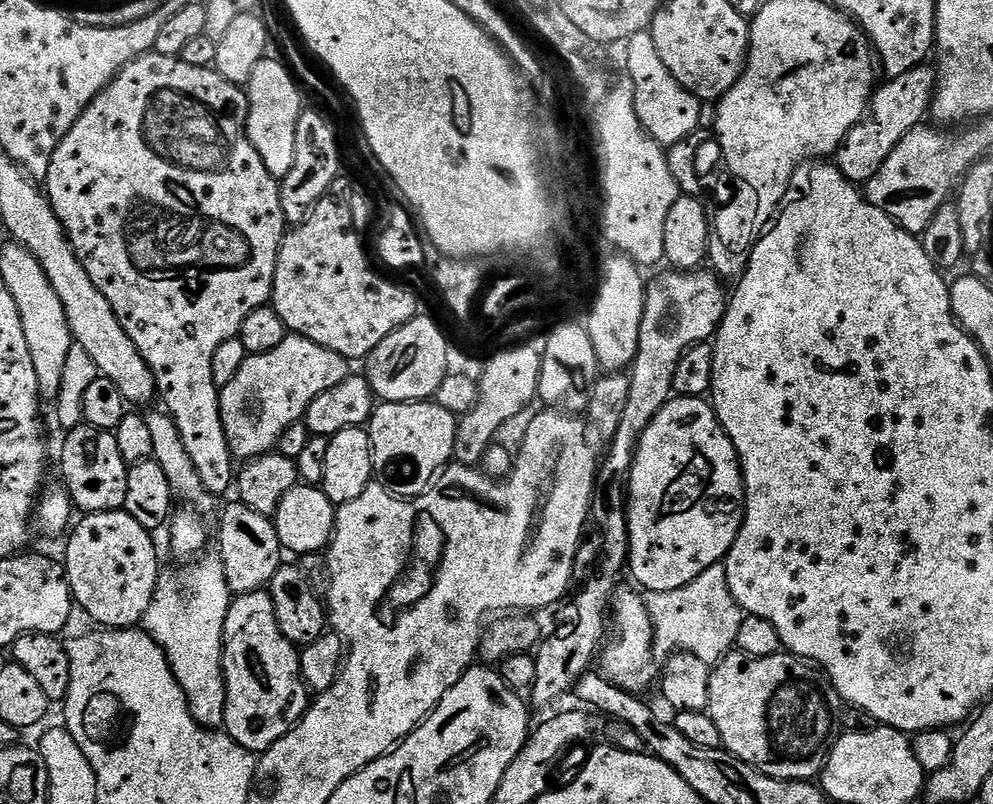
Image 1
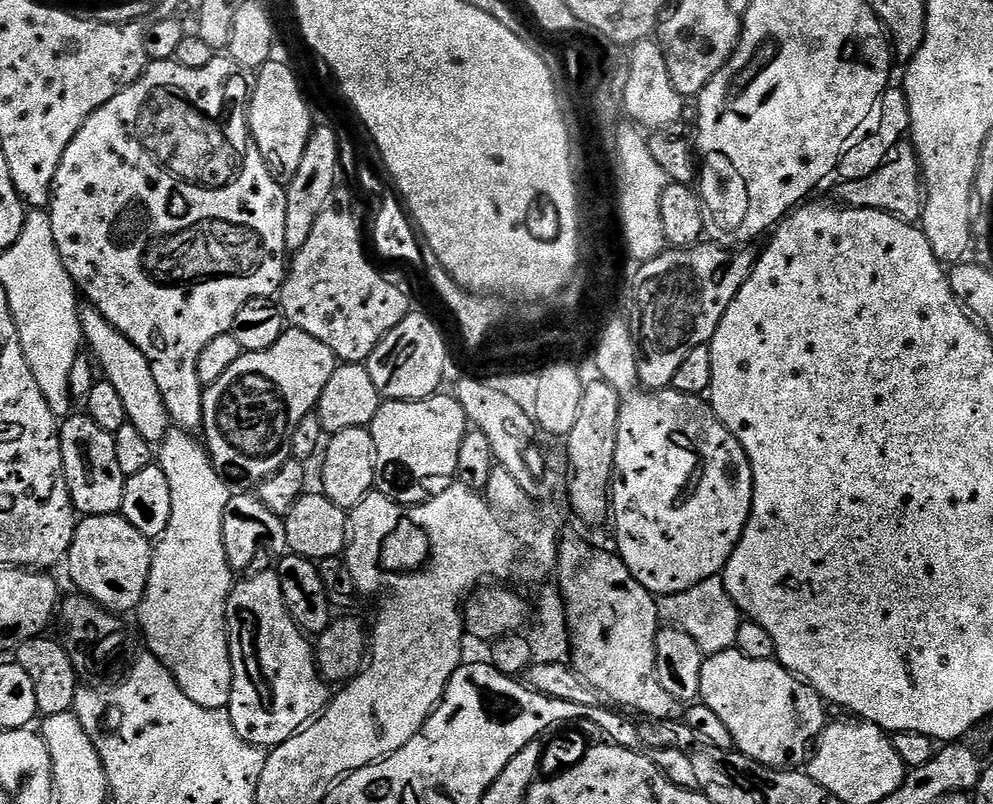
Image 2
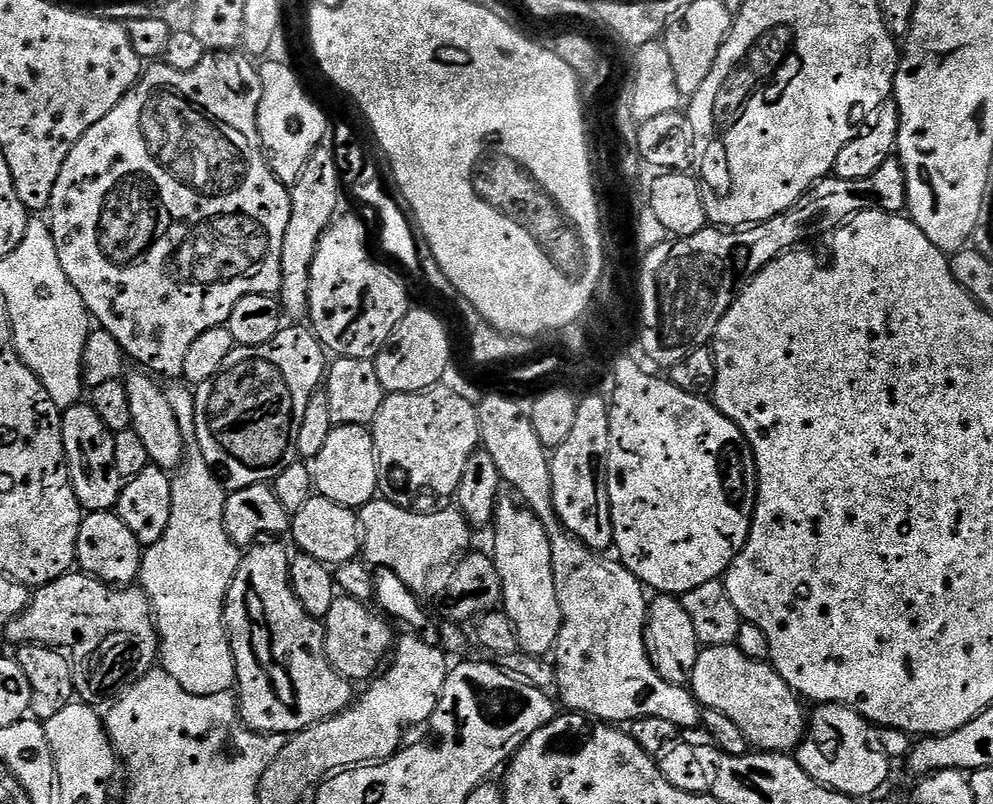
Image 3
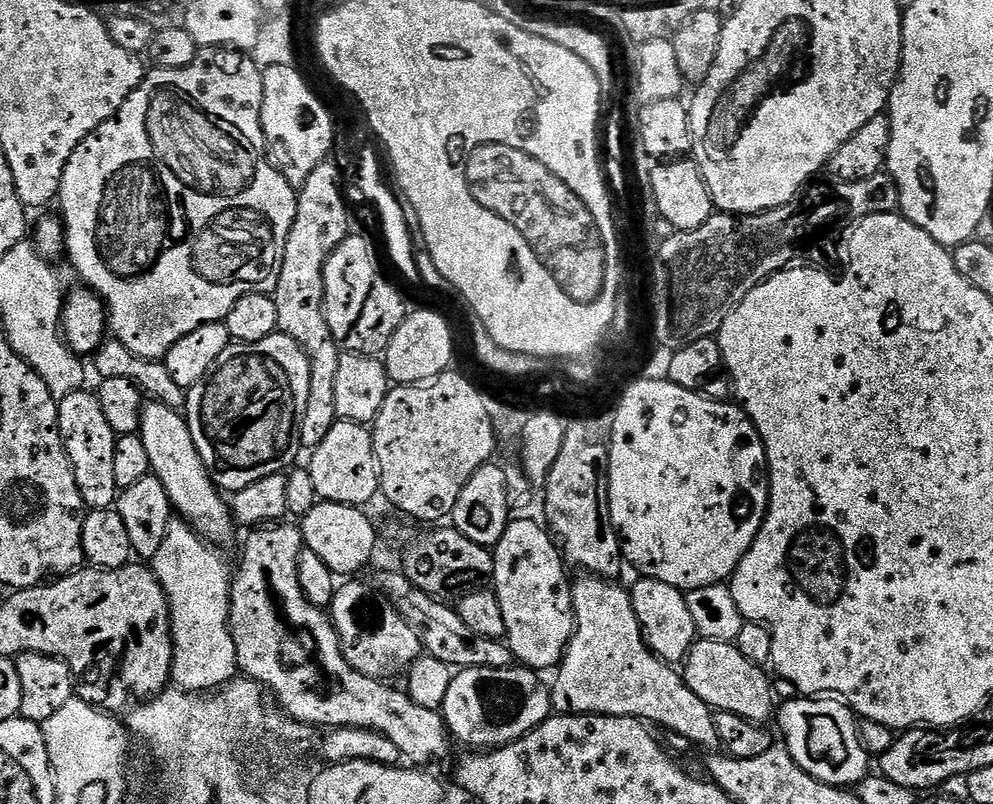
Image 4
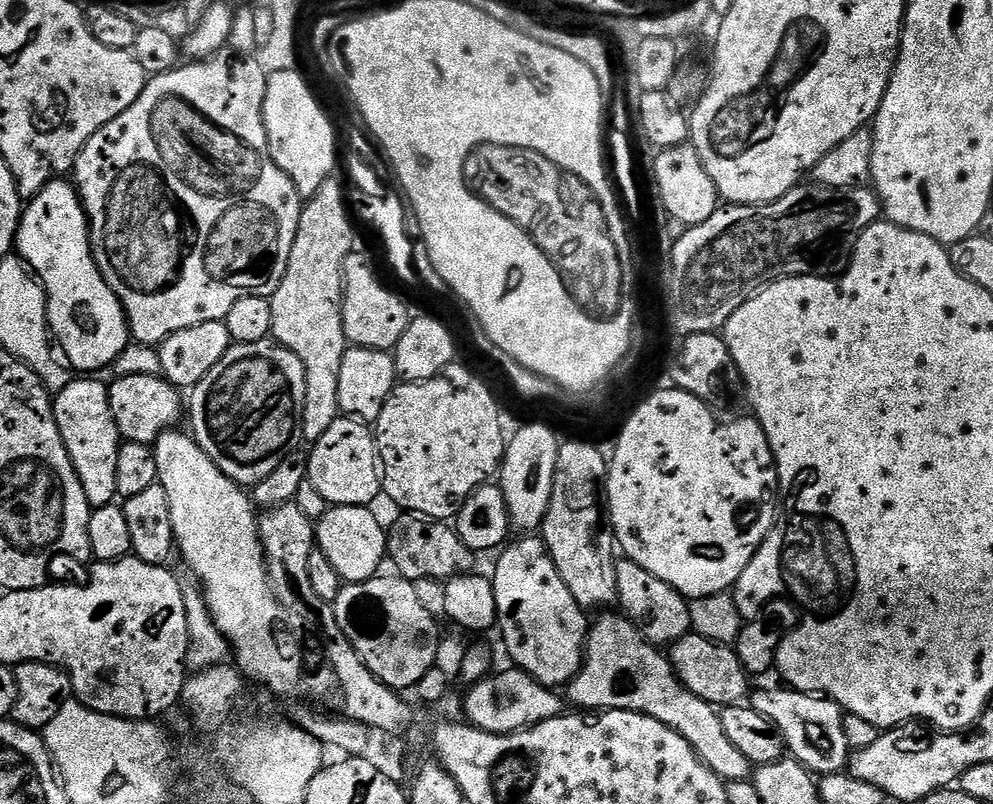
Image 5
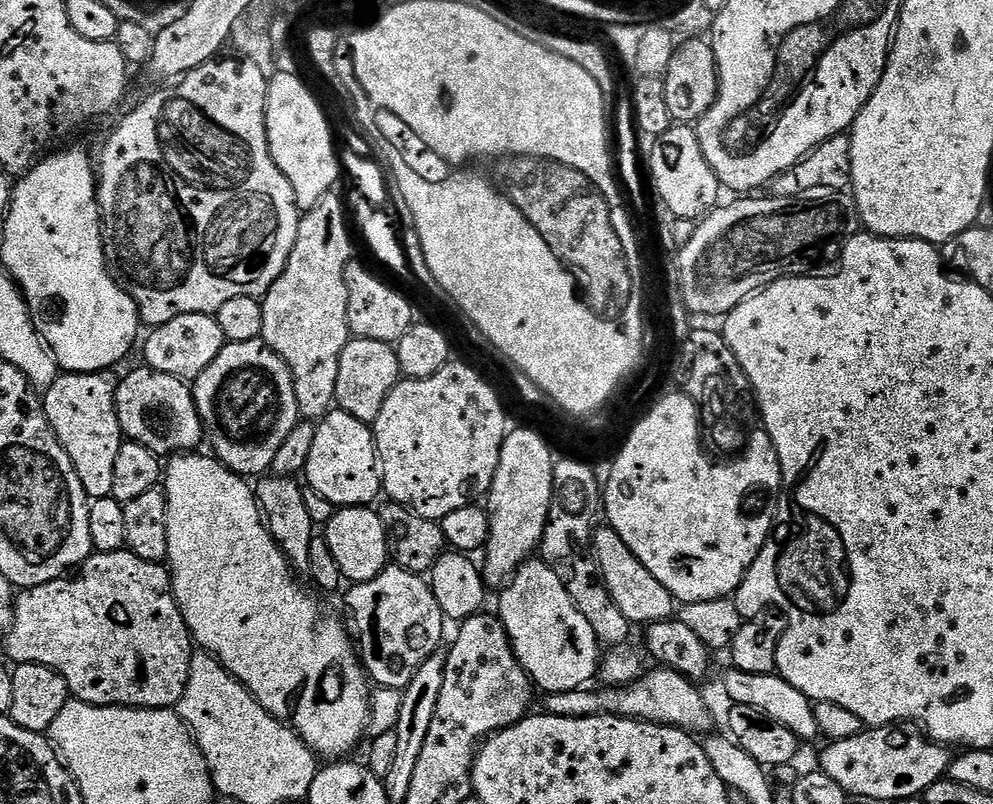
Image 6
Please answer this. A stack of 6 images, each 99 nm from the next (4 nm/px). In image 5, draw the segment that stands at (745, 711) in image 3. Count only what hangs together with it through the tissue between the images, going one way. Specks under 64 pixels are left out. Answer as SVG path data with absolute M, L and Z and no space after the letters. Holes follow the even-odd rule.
M689 634L670 646L670 659L680 683L685 684L694 694L698 694L698 698L702 698L707 704L738 704L749 695L749 673L745 672L735 651L727 644L715 644L701 636Z

